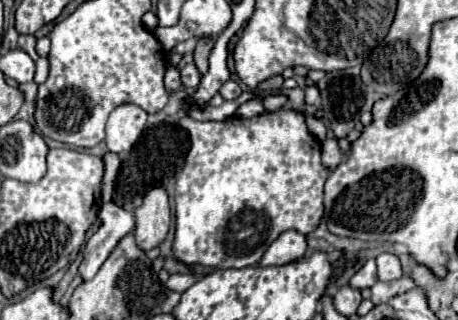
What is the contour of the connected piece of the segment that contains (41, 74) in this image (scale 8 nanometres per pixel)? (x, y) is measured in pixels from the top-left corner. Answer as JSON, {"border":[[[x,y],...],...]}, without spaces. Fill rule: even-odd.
{"border":[[[39,57],[37,63],[35,63],[35,83],[43,83],[49,75],[49,61],[45,57]]]}

